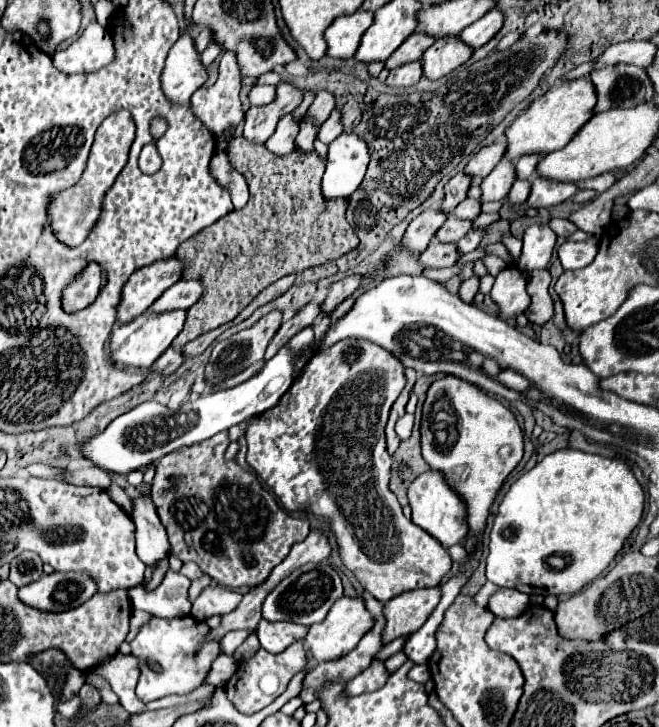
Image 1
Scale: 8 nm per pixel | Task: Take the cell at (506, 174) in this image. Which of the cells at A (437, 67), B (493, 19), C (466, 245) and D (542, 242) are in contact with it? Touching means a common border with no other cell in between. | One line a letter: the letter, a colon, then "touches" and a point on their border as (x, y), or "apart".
A: apart
B: apart
C: apart
D: apart

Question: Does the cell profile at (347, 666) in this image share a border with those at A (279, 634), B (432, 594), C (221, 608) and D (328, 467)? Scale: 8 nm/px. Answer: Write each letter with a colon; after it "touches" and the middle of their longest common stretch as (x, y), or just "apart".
A: apart
B: touches (384, 624)
C: apart
D: touches (374, 597)

